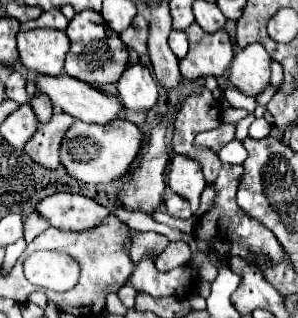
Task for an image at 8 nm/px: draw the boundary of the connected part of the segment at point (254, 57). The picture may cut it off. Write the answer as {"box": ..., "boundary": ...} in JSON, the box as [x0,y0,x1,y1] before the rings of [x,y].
{"box":[229,43,271,95],"boundary":[[[261,43],[237,49],[229,67],[229,81],[245,95],[257,95],[265,89],[271,75],[271,57]]]}

